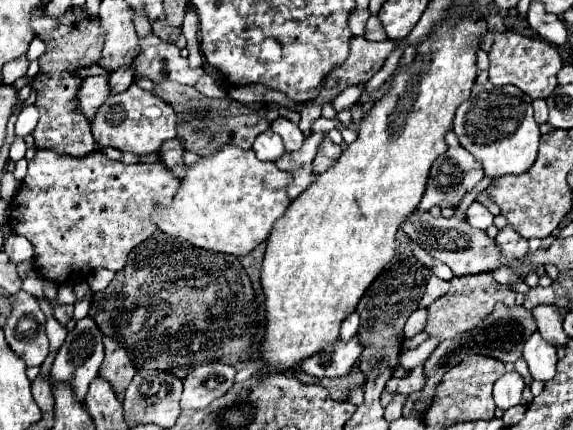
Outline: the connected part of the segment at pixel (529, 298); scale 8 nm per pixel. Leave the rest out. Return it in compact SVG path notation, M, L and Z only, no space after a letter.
M532 287L526 295L524 295L524 307L532 309L536 305L552 305L554 303L554 289L552 287Z

